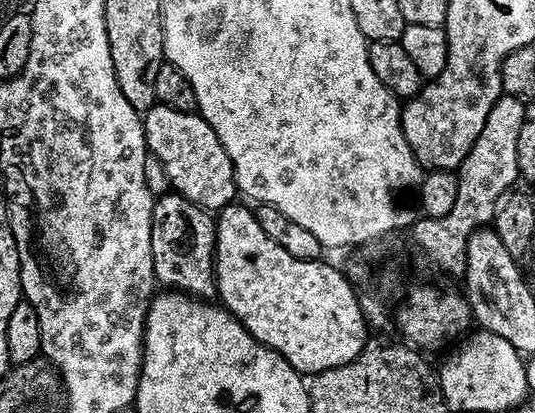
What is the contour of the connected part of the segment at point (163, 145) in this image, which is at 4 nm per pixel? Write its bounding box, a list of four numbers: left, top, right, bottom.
[142,104,238,212]

